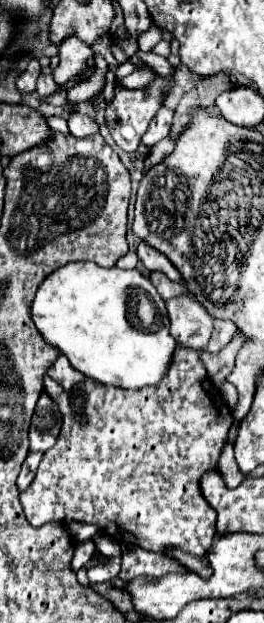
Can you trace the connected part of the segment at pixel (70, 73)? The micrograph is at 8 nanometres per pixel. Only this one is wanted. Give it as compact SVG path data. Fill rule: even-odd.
M68 38L66 42L62 42L60 66L52 72L54 80L62 86L62 90L70 78L76 78L76 74L86 66L86 60L92 54L94 54L94 50L90 46L86 46L84 42L78 42L78 38Z

